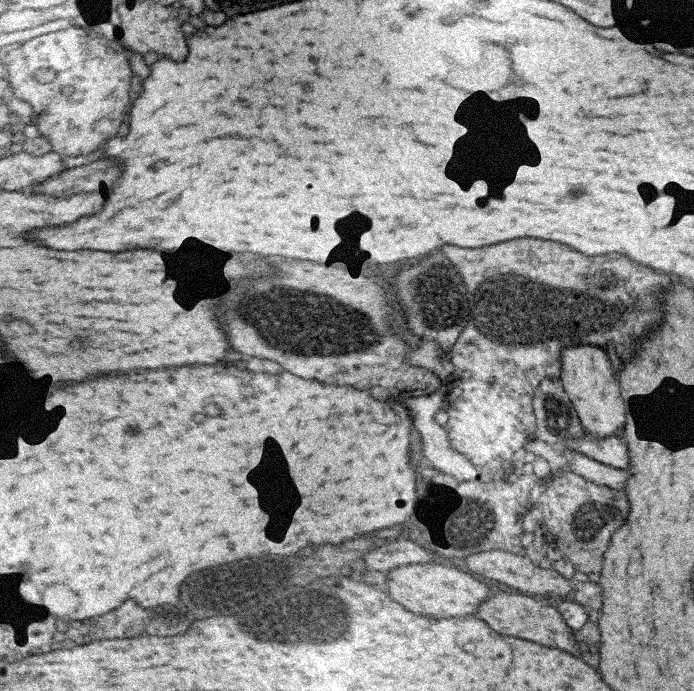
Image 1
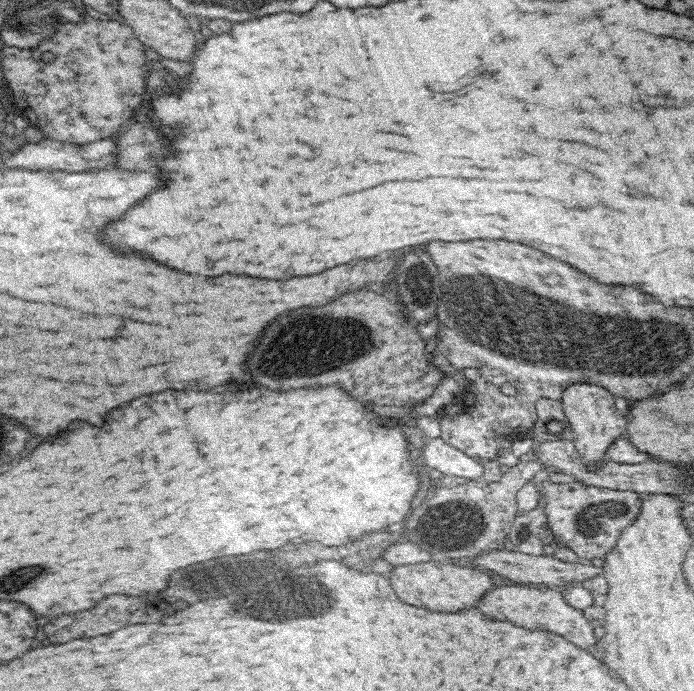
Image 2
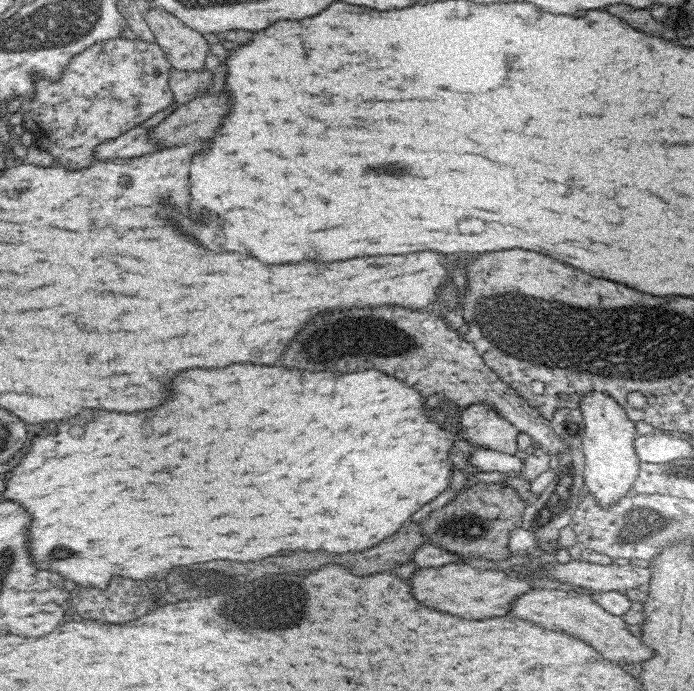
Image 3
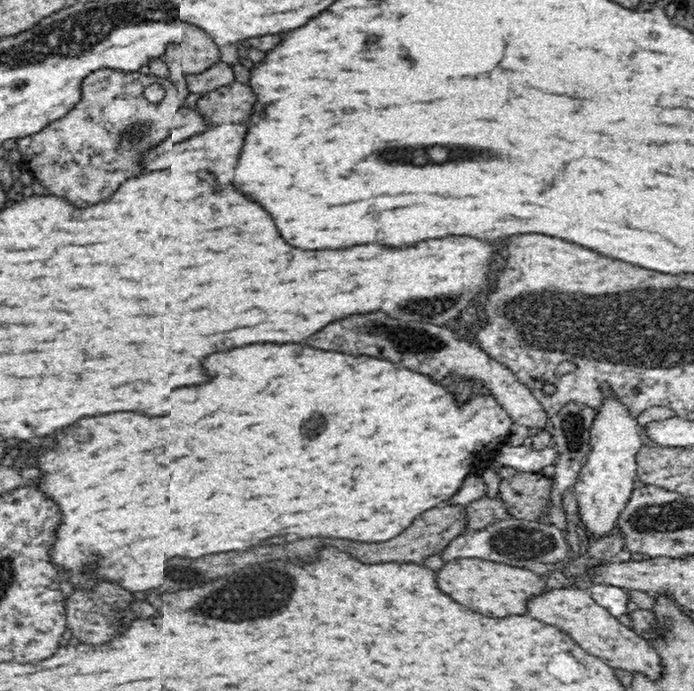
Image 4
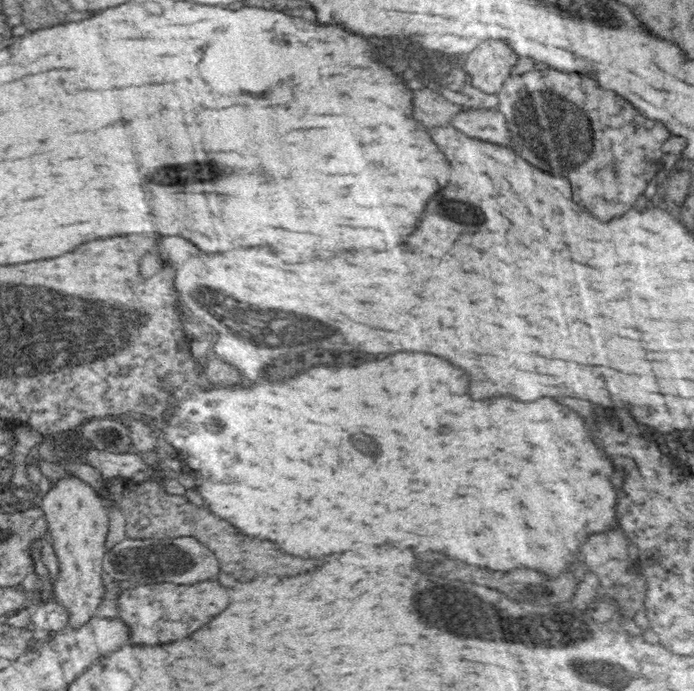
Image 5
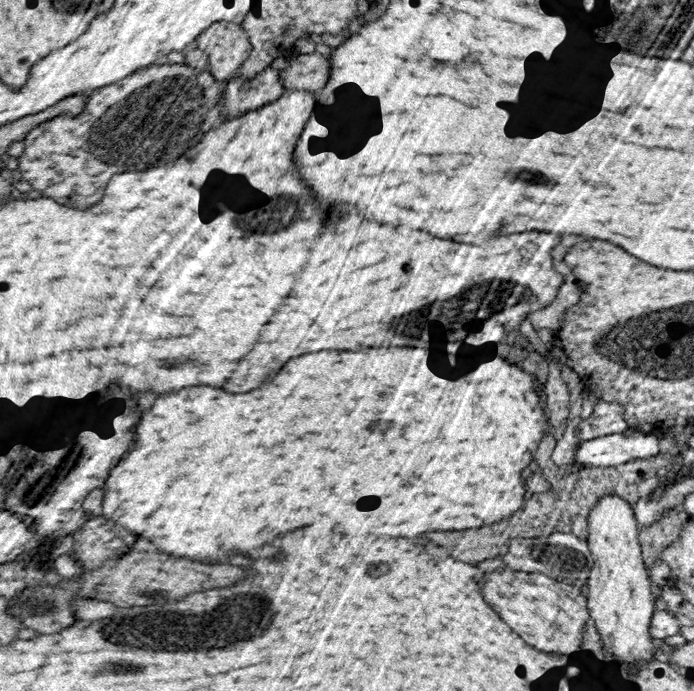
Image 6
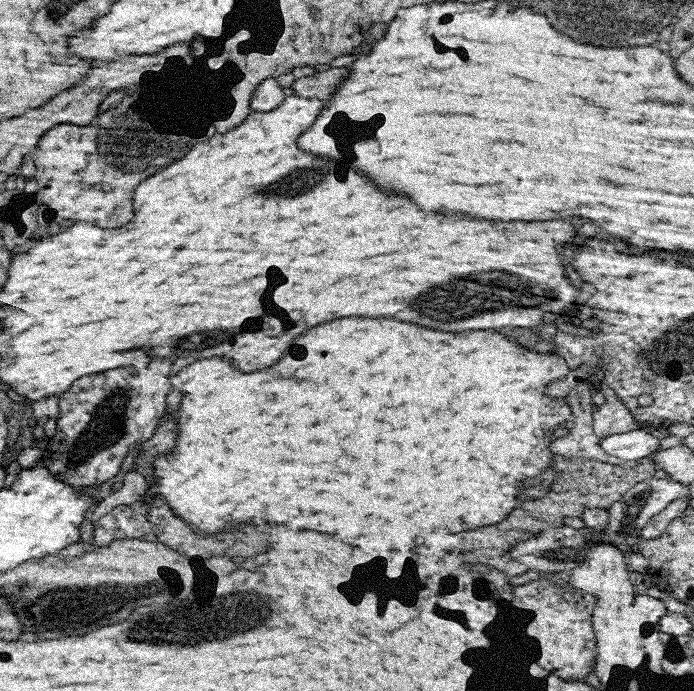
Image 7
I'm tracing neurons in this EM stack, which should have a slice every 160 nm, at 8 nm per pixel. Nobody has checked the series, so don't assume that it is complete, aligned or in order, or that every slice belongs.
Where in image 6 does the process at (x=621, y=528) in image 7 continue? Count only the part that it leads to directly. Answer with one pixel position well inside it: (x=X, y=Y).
(x=691, y=471)

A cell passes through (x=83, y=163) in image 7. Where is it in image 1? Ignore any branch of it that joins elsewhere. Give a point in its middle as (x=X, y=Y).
(x=80, y=124)

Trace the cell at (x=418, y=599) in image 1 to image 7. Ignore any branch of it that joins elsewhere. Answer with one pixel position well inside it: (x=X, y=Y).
(x=555, y=627)

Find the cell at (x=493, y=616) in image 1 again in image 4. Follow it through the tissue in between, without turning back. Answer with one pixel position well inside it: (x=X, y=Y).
(x=573, y=610)

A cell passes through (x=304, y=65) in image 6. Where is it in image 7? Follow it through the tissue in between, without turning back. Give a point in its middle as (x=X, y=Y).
(x=321, y=87)

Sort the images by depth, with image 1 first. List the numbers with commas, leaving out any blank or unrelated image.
1, 2, 3, 4, 5, 6, 7

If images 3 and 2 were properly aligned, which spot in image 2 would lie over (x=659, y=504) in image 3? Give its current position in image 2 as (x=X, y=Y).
(x=640, y=503)

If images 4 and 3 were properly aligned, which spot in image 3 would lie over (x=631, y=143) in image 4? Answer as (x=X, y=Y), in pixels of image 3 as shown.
(x=631, y=163)

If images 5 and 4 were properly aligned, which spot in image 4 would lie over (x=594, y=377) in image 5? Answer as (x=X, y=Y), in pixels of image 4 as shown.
(x=93, y=385)

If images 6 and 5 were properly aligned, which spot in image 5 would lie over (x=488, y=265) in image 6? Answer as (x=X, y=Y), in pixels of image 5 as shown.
(x=199, y=268)

